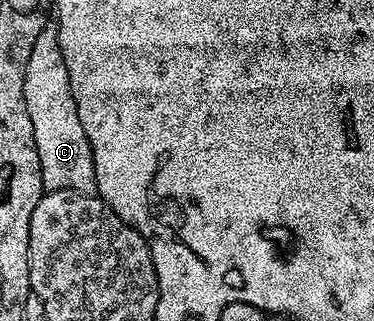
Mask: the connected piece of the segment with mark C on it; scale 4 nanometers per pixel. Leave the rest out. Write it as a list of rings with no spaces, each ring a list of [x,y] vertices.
[[[47,23],[36,43],[32,43],[32,55],[28,55],[24,71],[24,103],[28,107],[28,119],[32,119],[32,135],[40,155],[43,190],[97,194],[92,147],[80,123],[76,99],[72,99],[72,83],[68,83],[68,67],[64,67],[57,24]]]

